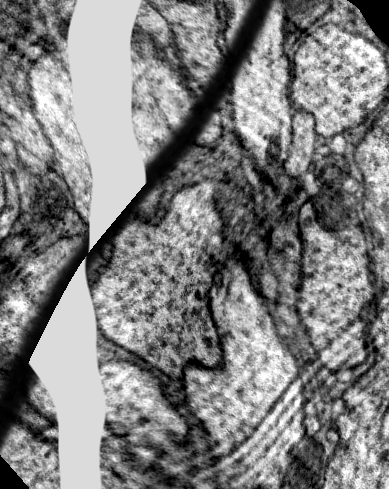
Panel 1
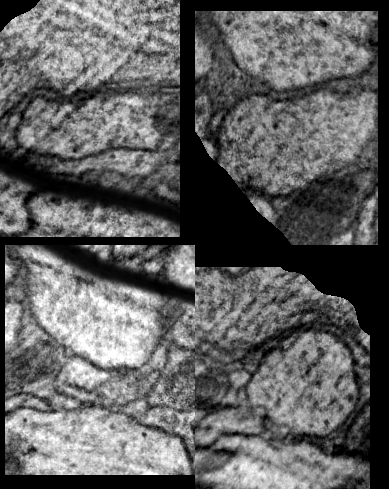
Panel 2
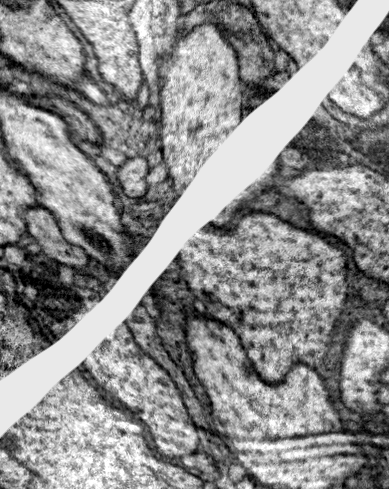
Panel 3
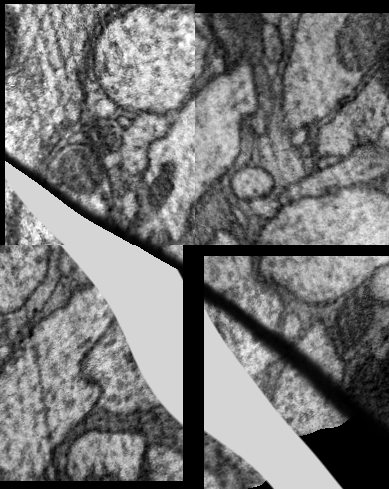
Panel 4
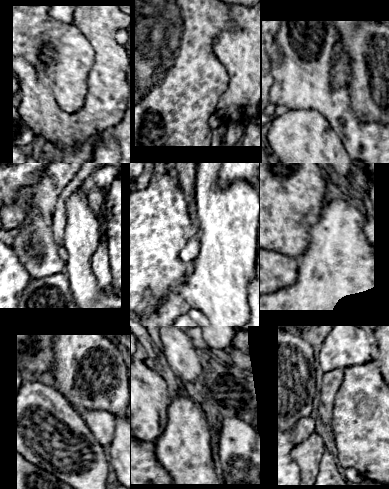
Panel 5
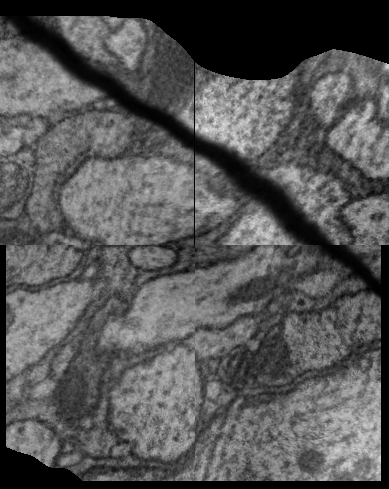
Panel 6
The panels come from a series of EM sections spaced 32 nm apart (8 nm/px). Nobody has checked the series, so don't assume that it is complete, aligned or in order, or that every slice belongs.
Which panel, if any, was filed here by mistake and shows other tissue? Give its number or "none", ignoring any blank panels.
5

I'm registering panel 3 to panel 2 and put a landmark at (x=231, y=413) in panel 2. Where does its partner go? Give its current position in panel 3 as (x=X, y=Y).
(x=44, y=241)

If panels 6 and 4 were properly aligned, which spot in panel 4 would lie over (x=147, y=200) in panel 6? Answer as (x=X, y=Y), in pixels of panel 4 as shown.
(x=316, y=260)

